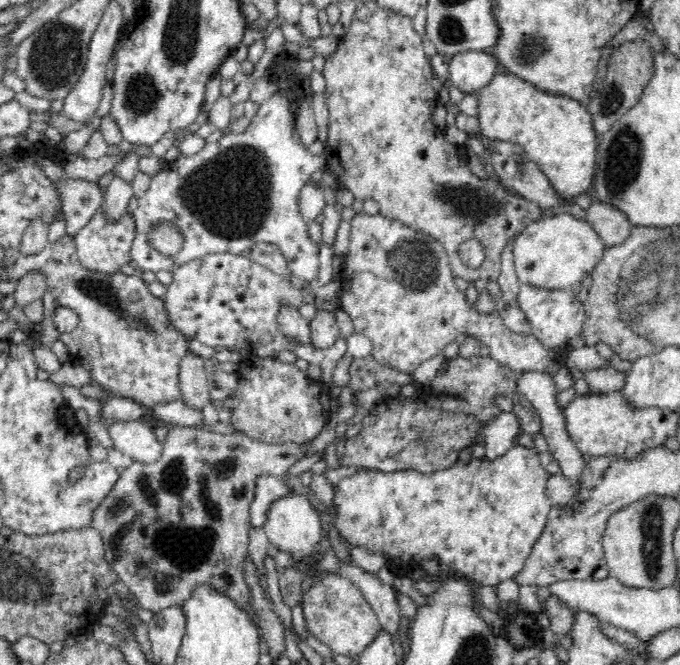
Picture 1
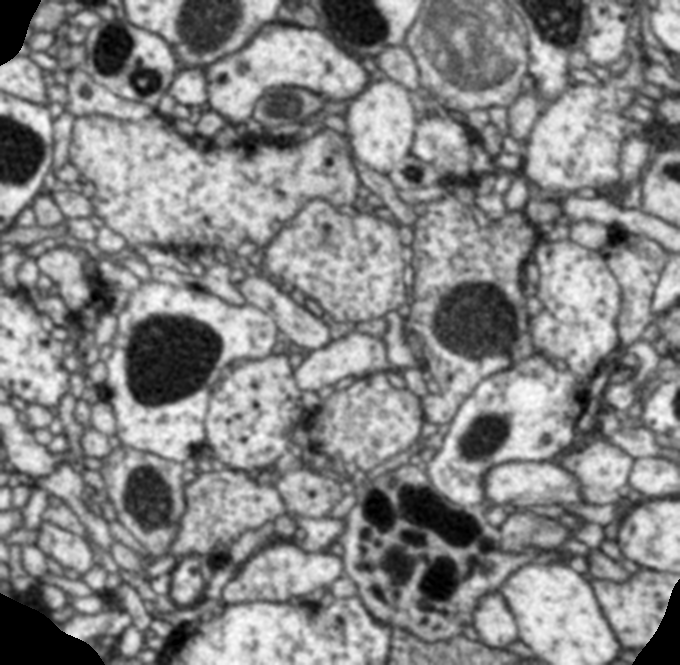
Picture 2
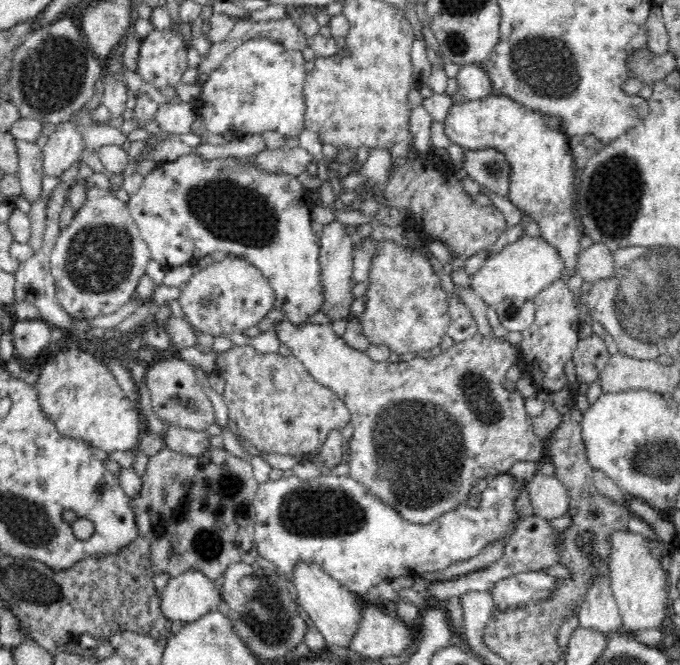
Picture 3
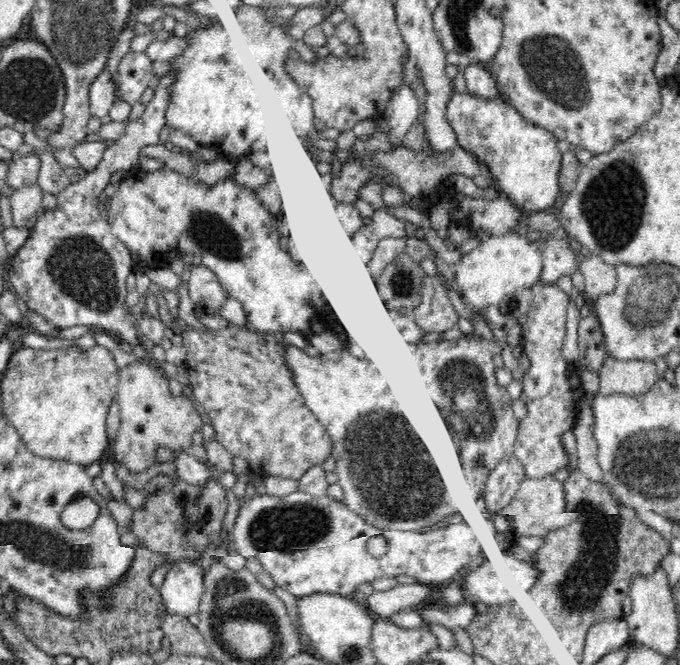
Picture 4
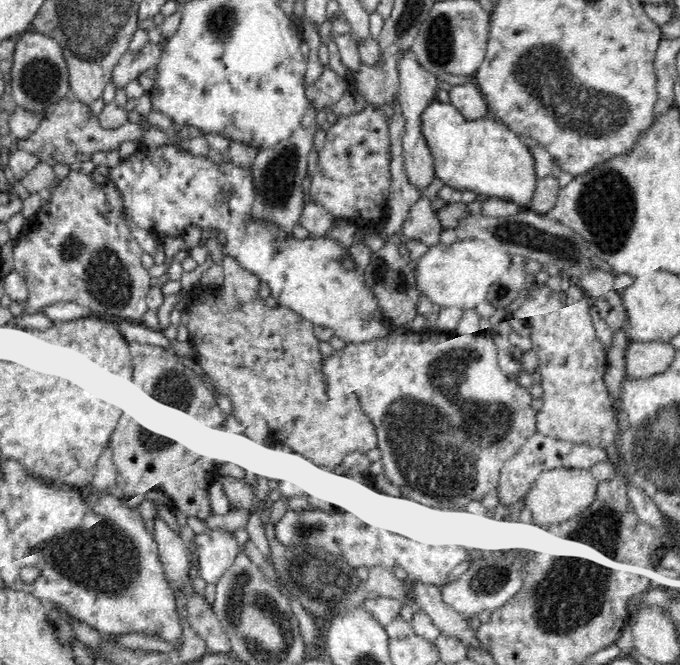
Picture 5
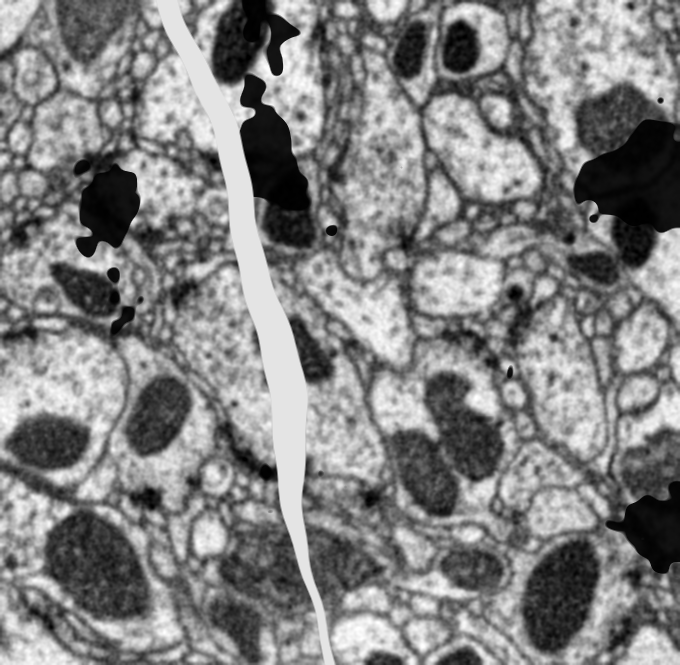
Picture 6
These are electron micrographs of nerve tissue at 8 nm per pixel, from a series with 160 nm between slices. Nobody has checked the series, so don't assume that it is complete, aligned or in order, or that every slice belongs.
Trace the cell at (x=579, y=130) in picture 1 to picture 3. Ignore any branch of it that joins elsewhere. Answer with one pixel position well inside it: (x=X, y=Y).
(x=542, y=170)

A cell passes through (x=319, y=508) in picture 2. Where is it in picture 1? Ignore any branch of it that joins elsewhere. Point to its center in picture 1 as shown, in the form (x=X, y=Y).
(x=195, y=391)

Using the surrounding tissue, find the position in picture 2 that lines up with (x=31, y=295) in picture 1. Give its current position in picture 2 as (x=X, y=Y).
(x=148, y=577)

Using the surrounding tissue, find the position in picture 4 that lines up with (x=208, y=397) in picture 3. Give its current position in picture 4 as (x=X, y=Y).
(x=189, y=403)

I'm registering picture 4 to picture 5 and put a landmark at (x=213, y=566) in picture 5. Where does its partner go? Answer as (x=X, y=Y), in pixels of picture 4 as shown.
(x=192, y=573)

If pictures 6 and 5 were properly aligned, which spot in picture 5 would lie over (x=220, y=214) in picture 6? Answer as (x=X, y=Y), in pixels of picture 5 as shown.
(x=224, y=206)

